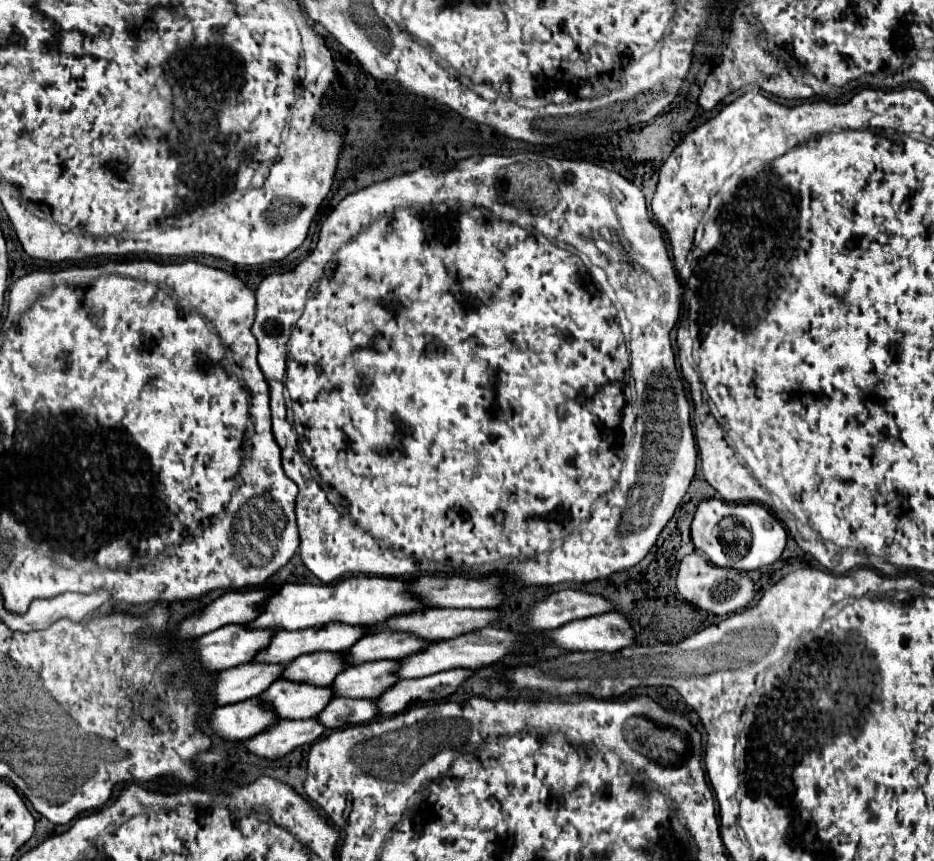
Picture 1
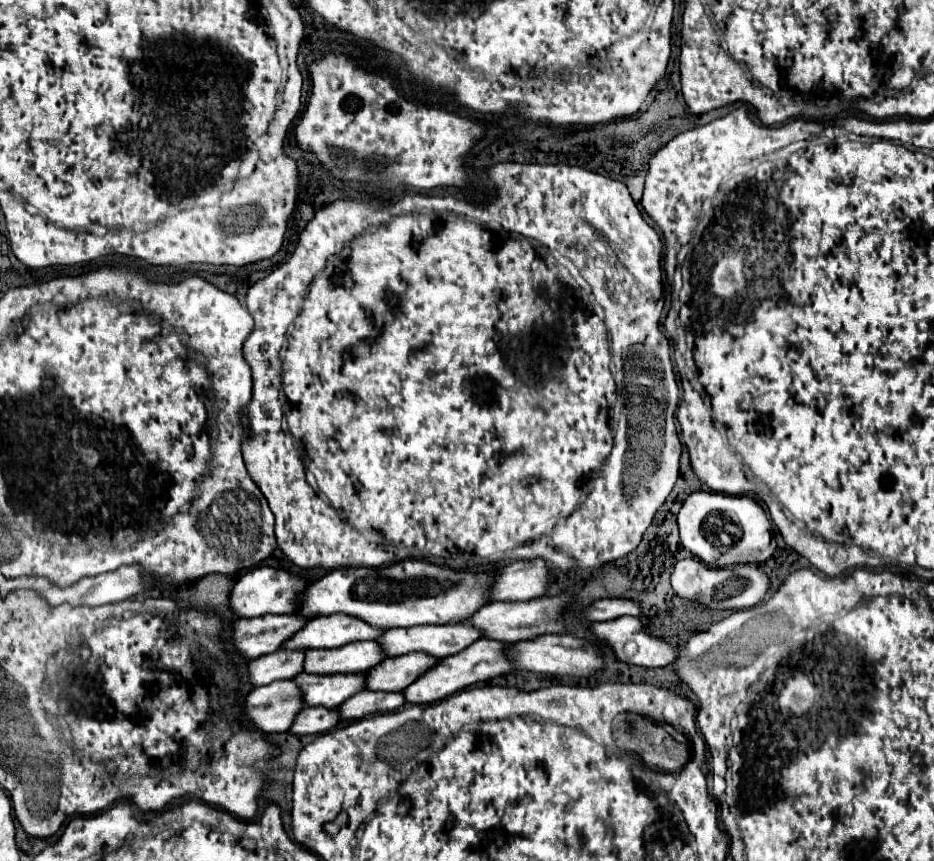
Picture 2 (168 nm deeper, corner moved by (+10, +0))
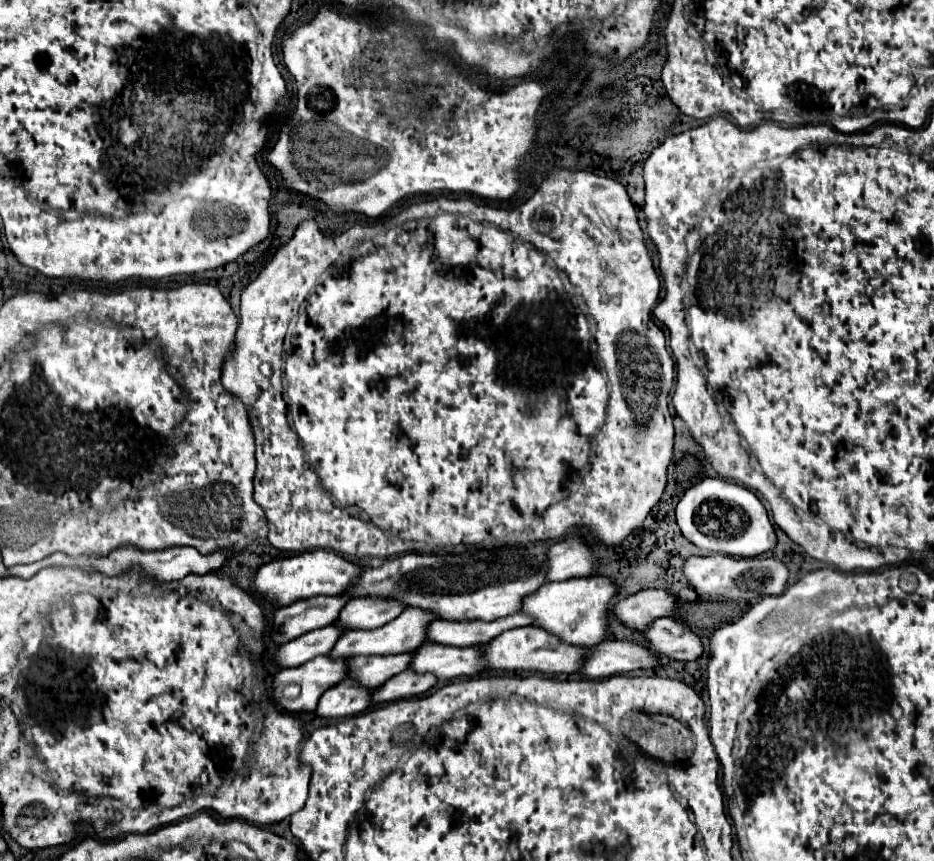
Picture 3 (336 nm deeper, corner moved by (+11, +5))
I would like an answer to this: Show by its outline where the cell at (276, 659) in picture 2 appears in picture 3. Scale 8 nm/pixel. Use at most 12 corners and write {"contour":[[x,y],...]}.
{"contour":[[334,624],[290,640],[278,650],[280,668],[300,666],[334,648],[344,630]]}

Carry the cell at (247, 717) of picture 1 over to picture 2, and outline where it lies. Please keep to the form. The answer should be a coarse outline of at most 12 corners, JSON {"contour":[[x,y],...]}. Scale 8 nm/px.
{"contour":[[293,681],[253,689],[245,711],[261,733],[285,733],[301,711]]}

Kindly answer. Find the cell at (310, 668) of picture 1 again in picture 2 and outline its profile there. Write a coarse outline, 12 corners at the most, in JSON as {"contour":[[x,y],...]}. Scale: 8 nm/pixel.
{"contour":[[375,641],[307,649],[315,675],[363,673],[385,657]]}

